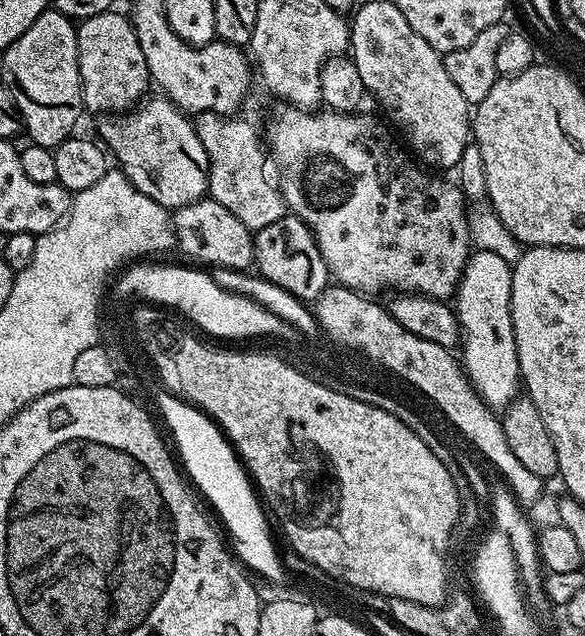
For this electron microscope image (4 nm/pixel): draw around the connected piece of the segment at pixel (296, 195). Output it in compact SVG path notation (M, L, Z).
M279 104L276 107L276 110L271 114L271 119L267 122L267 130L265 126L265 142L269 147L270 157L272 154L275 157L276 164L279 165L279 186L277 182L277 190L278 193L283 195L284 207L290 213L296 214L311 229L317 248L327 265L328 275L338 285L348 286L349 289L358 290L360 294L368 296L378 295L378 290L391 290L390 292L424 294L430 298L450 299L458 290L465 264L473 253L469 206L463 203L462 192L453 183L446 182L443 179L446 177L436 176L424 169L402 145L399 147L395 143L394 136L377 119L370 118L369 115L363 114L364 112L341 114L326 108L320 109L318 112L308 112L298 106L288 106L286 104Z

